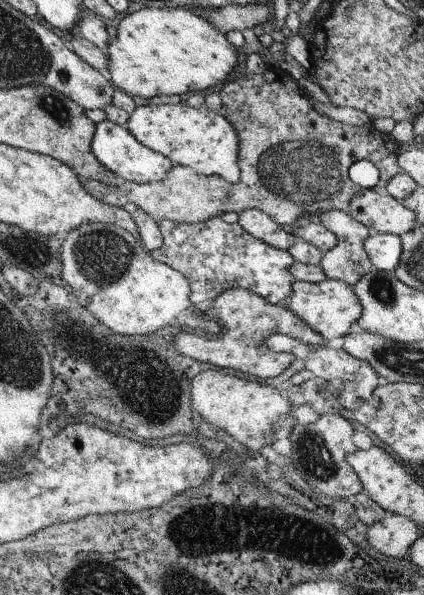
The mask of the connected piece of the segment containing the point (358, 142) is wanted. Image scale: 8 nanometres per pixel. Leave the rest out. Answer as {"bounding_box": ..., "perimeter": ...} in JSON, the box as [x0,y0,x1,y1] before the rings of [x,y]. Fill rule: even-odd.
{"bounding_box":[81,67,403,225],"perimeter":[[[268,67],[265,75],[250,75],[242,84],[231,86],[221,93],[223,114],[232,121],[241,136],[240,180],[227,183],[219,175],[205,175],[192,168],[176,165],[164,179],[152,183],[139,184],[124,181],[121,187],[106,185],[97,181],[81,182],[89,193],[99,200],[114,207],[134,204],[150,214],[155,220],[169,219],[180,223],[202,223],[213,217],[221,217],[226,212],[241,214],[248,209],[266,211],[277,224],[295,225],[300,218],[308,218],[310,214],[320,216],[327,211],[347,212],[350,200],[357,195],[362,186],[355,184],[347,174],[348,168],[357,161],[368,160],[380,172],[380,186],[391,180],[396,174],[403,172],[398,163],[401,153],[399,143],[390,134],[384,134],[369,123],[352,127],[351,125],[331,122],[320,116],[312,107],[309,96],[299,87],[299,83],[289,78],[280,68]]]}

